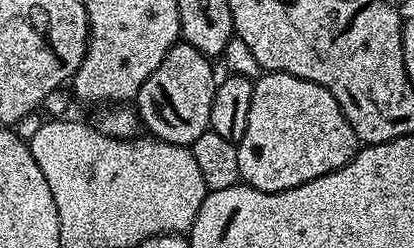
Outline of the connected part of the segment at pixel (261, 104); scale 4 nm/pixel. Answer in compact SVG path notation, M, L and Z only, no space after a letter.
M270 72L253 81L247 131L236 146L240 180L276 195L343 167L359 152L355 131L327 87L290 73Z

